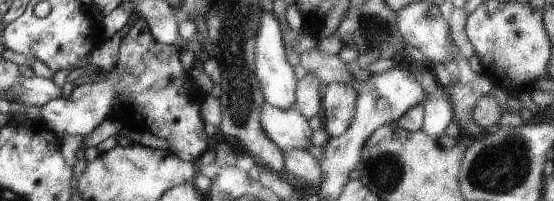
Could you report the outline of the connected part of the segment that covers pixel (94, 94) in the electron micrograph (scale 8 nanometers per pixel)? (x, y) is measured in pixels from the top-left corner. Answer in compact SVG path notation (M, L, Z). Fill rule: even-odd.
M143 19L126 28L126 36L120 43L118 61L103 82L84 84L76 87L70 97L51 100L40 109L40 117L44 123L58 136L81 135L83 138L92 133L106 119L112 118L112 113L126 110L146 120L144 129L166 141L168 150L178 155L180 159L194 161L200 159L208 150L208 139L204 131L205 123L201 119L202 101L206 94L196 85L192 71L186 71L180 61L181 49L174 45L161 43L153 36L152 29Z

